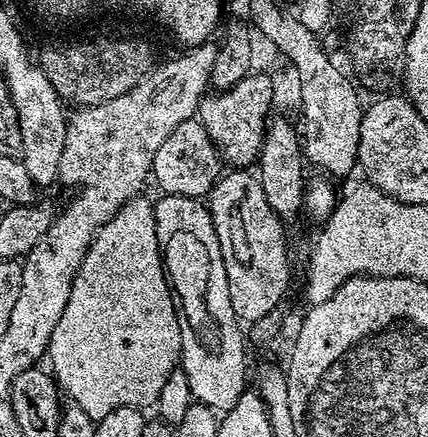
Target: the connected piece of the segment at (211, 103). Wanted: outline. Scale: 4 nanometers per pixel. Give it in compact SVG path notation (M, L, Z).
M257 72L244 77L227 92L203 96L196 113L196 119L204 126L208 138L212 138L218 147L219 157L238 170L249 169L249 164L251 167L261 157L268 121L272 116L270 107L274 104L274 84L264 73Z

